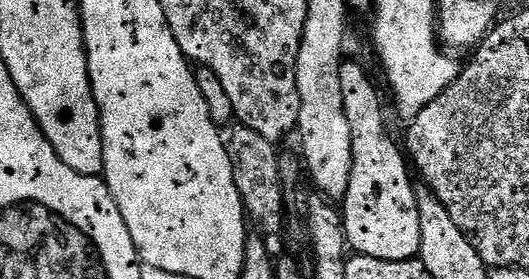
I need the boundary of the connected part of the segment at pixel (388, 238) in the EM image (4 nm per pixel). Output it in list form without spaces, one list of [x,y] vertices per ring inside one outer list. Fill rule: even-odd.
[[[356,61],[340,62],[342,107],[352,128],[350,187],[342,202],[344,235],[362,257],[387,261],[410,261],[420,252],[420,212],[413,174],[405,154],[388,134],[384,105],[372,77]],[[408,169],[409,173],[408,174]]]

